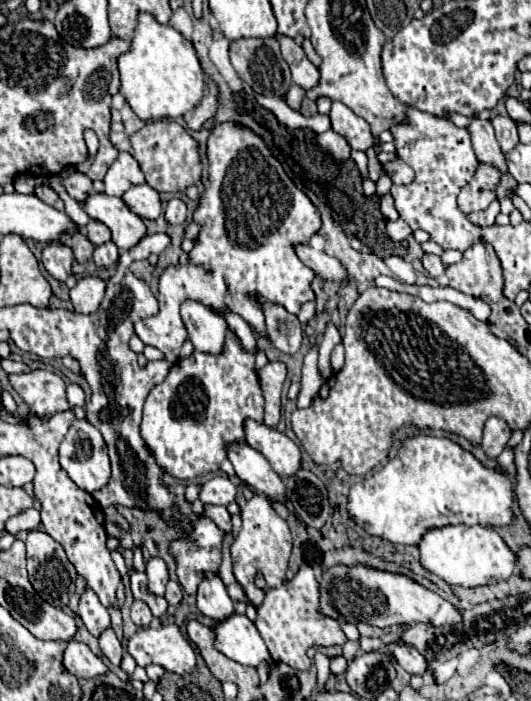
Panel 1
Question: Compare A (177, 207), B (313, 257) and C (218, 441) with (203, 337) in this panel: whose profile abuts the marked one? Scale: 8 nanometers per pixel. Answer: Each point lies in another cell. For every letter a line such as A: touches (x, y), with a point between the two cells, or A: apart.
A: apart
B: apart
C: touches (214, 352)

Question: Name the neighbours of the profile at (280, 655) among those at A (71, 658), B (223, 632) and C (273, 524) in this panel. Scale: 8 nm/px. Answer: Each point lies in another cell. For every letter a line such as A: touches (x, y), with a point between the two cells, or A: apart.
A: apart
B: touches (263, 640)
C: touches (276, 586)

